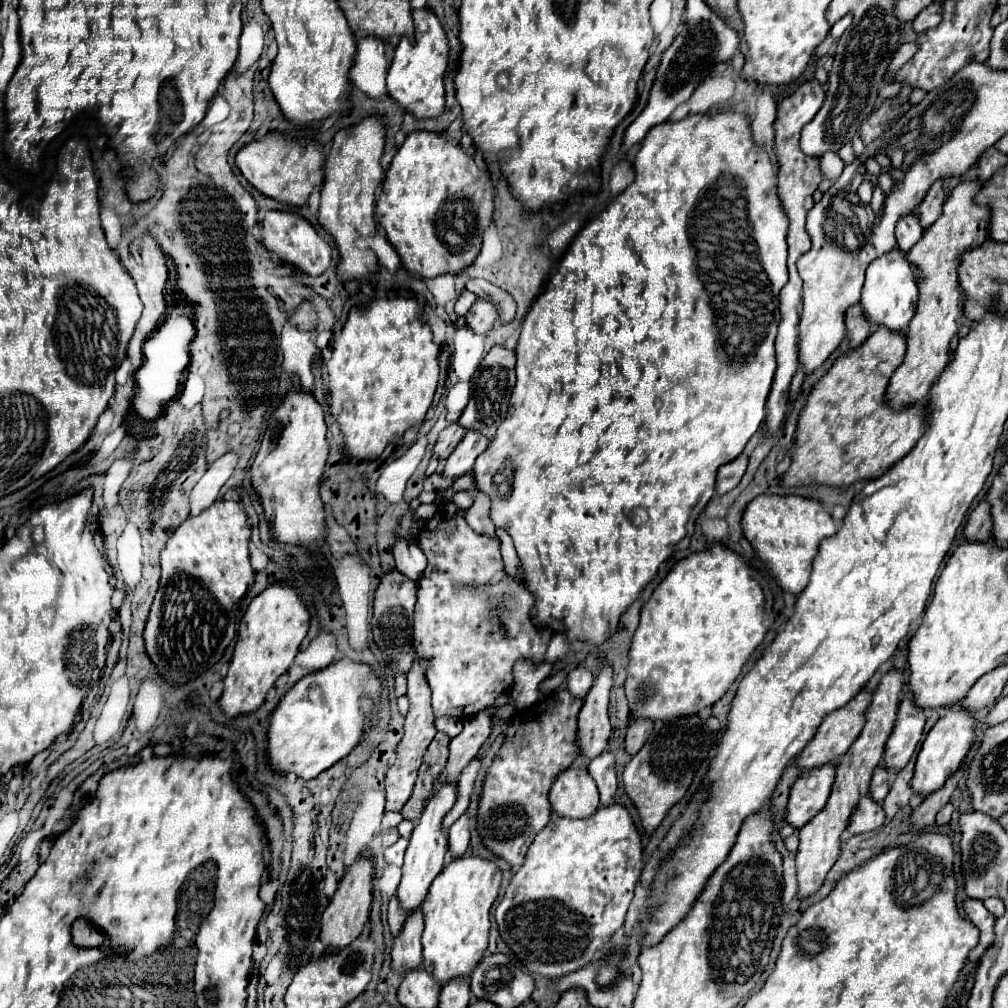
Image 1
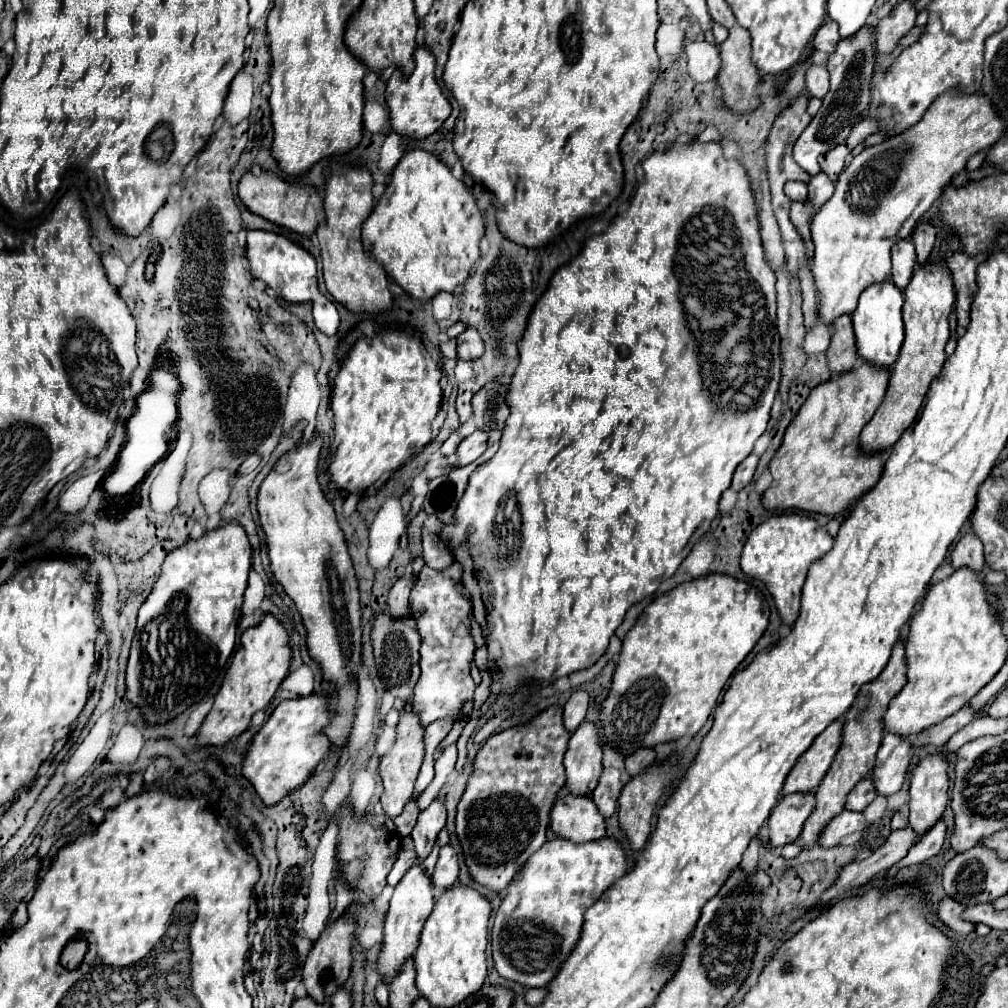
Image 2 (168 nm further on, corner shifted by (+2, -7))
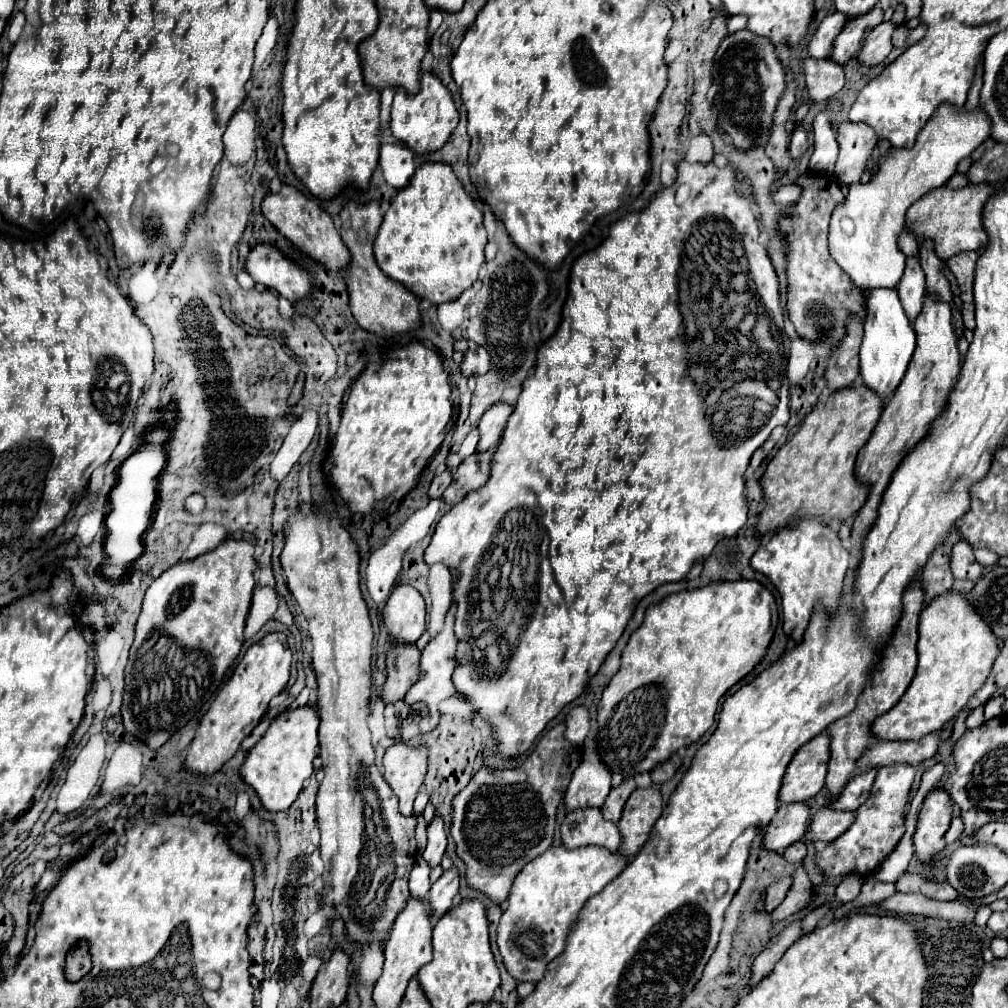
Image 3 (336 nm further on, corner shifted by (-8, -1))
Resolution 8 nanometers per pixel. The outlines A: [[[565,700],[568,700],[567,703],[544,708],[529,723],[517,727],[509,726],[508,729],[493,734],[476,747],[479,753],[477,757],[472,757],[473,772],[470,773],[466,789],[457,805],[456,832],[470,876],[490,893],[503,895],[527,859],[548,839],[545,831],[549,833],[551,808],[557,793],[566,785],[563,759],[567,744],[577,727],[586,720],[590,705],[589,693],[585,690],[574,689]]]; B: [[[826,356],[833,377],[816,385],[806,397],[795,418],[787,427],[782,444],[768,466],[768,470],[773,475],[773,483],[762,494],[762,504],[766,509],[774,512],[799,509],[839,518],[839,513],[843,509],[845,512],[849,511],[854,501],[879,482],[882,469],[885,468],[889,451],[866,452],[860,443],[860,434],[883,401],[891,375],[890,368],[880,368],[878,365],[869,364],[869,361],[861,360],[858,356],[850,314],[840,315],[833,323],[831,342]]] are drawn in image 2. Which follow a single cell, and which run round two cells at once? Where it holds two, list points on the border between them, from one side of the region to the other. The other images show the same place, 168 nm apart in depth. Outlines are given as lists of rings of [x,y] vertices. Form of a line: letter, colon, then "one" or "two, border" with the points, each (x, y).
A: two, border (562, 704), (563, 724), (572, 733)
B: two, border (861, 360), (854, 368), (844, 370), (833, 377)

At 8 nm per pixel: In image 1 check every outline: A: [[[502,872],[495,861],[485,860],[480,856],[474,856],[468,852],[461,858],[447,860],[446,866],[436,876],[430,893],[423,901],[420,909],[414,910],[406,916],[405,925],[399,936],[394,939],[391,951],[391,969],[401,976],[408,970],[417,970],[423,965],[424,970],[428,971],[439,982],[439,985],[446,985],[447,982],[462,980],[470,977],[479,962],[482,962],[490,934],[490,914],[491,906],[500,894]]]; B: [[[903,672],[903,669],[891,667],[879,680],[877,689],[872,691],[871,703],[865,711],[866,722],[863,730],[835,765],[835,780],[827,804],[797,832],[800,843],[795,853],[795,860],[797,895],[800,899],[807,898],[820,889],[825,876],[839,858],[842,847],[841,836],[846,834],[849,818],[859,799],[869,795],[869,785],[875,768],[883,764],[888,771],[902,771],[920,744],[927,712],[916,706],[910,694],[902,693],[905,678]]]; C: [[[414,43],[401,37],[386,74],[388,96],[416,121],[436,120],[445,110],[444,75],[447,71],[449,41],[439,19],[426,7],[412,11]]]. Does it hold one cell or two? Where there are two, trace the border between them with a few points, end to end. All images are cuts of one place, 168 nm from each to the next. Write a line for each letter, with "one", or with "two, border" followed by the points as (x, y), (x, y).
A: two, border (421, 908), (423, 922), (423, 929), (420, 933), (422, 964)
B: two, border (903, 694), (897, 706), (894, 726), (884, 743), (881, 759), (883, 763)
C: one

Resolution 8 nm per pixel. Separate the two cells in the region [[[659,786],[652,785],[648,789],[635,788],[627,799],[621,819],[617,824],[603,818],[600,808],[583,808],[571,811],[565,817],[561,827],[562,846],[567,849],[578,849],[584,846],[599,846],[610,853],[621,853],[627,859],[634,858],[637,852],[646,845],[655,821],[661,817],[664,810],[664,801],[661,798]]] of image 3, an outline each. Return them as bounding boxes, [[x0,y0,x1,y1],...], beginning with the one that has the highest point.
[[616,785,664,859],[560,808,622,853]]

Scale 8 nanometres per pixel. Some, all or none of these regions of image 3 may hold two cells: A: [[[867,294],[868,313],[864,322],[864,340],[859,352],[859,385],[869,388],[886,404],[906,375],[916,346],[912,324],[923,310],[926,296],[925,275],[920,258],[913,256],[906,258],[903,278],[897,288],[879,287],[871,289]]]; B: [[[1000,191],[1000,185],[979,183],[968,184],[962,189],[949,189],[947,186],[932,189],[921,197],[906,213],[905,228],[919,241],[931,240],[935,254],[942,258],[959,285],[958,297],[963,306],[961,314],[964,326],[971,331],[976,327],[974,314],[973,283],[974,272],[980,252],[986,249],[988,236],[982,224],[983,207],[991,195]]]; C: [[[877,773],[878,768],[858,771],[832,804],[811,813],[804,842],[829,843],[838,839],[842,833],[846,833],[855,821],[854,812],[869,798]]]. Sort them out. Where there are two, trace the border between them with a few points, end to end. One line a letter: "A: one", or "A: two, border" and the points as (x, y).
A: two, border (896, 288), (900, 305), (911, 324)
B: two, border (979, 252), (977, 250), (963, 250), (953, 254), (945, 262)
C: two, border (826, 807), (840, 810), (853, 812)

